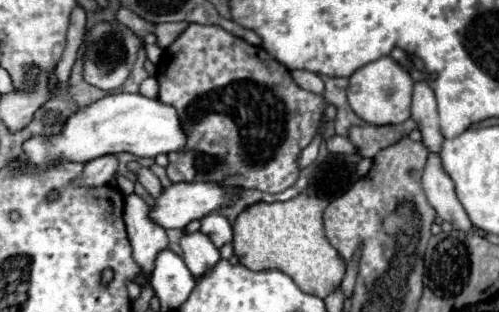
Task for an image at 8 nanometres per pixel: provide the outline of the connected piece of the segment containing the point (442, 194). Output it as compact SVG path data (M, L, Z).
M429 153L427 165L423 169L423 189L427 195L427 201L431 203L431 207L437 211L437 215L445 221L451 221L455 229L473 233L473 225L463 209L463 205L459 203L457 195L455 195L455 185L451 181L451 177L445 173L443 165L441 165L441 157L437 153Z

